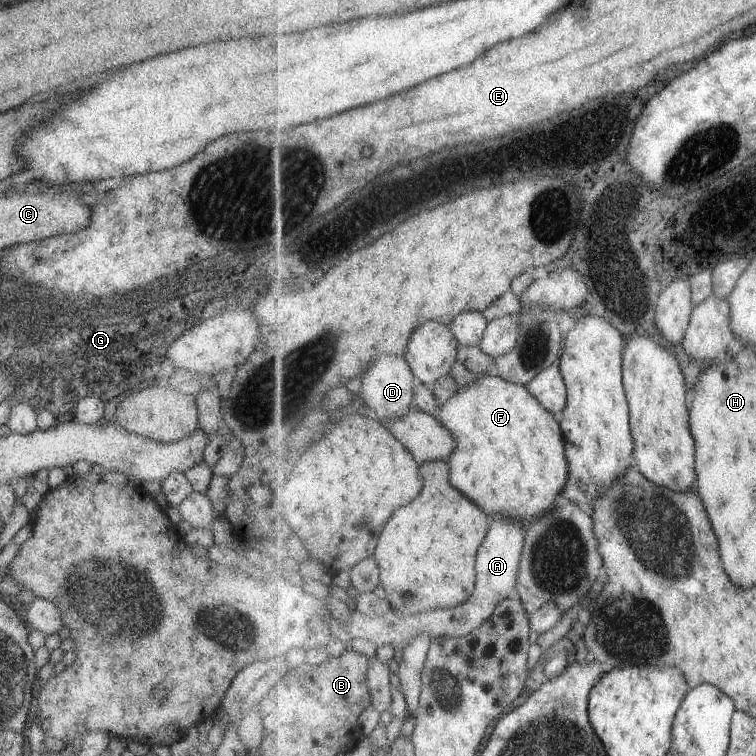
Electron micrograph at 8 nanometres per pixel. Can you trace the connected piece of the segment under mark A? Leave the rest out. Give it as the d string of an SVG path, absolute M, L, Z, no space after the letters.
M506 515L491 517L492 526L483 542L482 548L476 557L477 583L473 597L455 609L438 609L424 614L401 615L390 611L381 617L369 617L355 610L350 614L348 621L341 622L348 633L355 639L365 639L376 647L390 645L393 650L407 649L418 635L427 634L432 641L442 637L460 638L468 636L472 631L478 630L489 618L496 613L497 606L502 601L516 595L516 585L522 555L524 554L525 527L518 519L511 519Z

